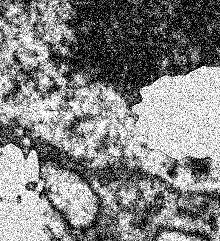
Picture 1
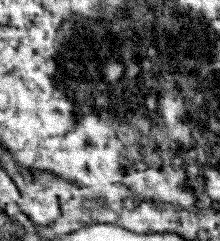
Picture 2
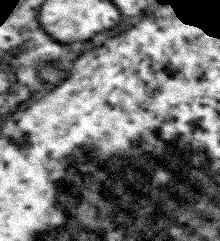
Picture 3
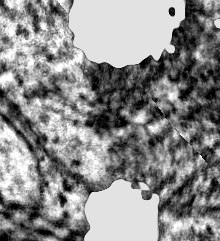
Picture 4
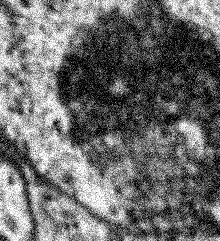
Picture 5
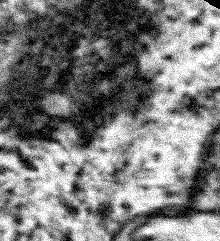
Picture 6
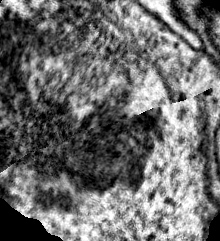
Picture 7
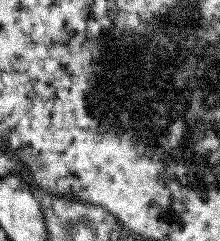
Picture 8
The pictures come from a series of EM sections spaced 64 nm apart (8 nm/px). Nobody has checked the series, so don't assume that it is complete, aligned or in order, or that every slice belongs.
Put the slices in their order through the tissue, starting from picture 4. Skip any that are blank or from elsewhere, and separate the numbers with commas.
4, 7, 5, 2, 8, 1, 3, 6

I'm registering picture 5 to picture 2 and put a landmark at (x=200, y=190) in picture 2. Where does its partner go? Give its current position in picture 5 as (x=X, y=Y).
(x=188, y=215)

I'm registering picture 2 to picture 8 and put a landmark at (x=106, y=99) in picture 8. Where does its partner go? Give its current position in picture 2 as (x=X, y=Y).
(x=78, y=83)

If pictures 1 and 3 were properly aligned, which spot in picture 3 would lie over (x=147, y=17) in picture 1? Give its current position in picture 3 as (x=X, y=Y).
(x=143, y=222)

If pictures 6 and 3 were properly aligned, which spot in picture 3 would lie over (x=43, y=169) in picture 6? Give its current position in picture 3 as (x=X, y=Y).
(x=184, y=111)

